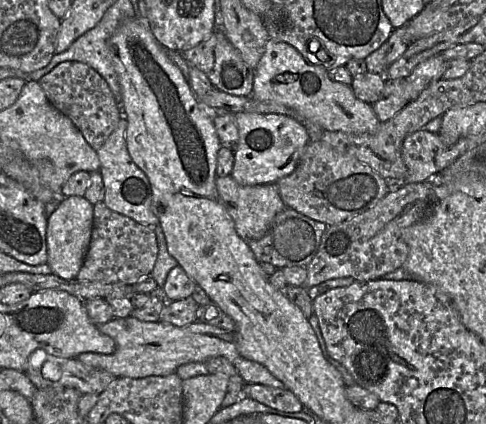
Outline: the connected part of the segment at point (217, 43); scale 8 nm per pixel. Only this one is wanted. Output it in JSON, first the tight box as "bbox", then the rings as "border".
{"bbox":[182,30,254,97],"border":[[[215,30],[209,39],[182,51],[182,56],[188,65],[204,72],[212,85],[220,91],[235,96],[251,97],[254,70],[244,62],[239,51],[230,43],[222,30]]]}

